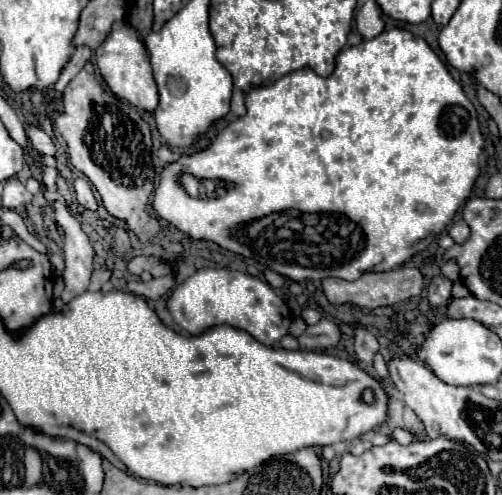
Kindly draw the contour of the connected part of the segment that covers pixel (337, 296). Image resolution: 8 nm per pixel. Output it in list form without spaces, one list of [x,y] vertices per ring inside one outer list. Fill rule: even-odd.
[[[404,266],[394,268],[390,272],[364,272],[356,282],[348,282],[348,280],[340,280],[340,278],[324,278],[322,280],[322,290],[332,304],[350,302],[360,308],[380,308],[380,306],[396,304],[400,300],[408,300],[410,296],[420,294],[422,286],[424,286],[422,274],[418,268],[412,268],[412,266],[410,266],[410,286],[406,284],[406,268]],[[408,288],[410,288],[410,292],[408,292]]]

